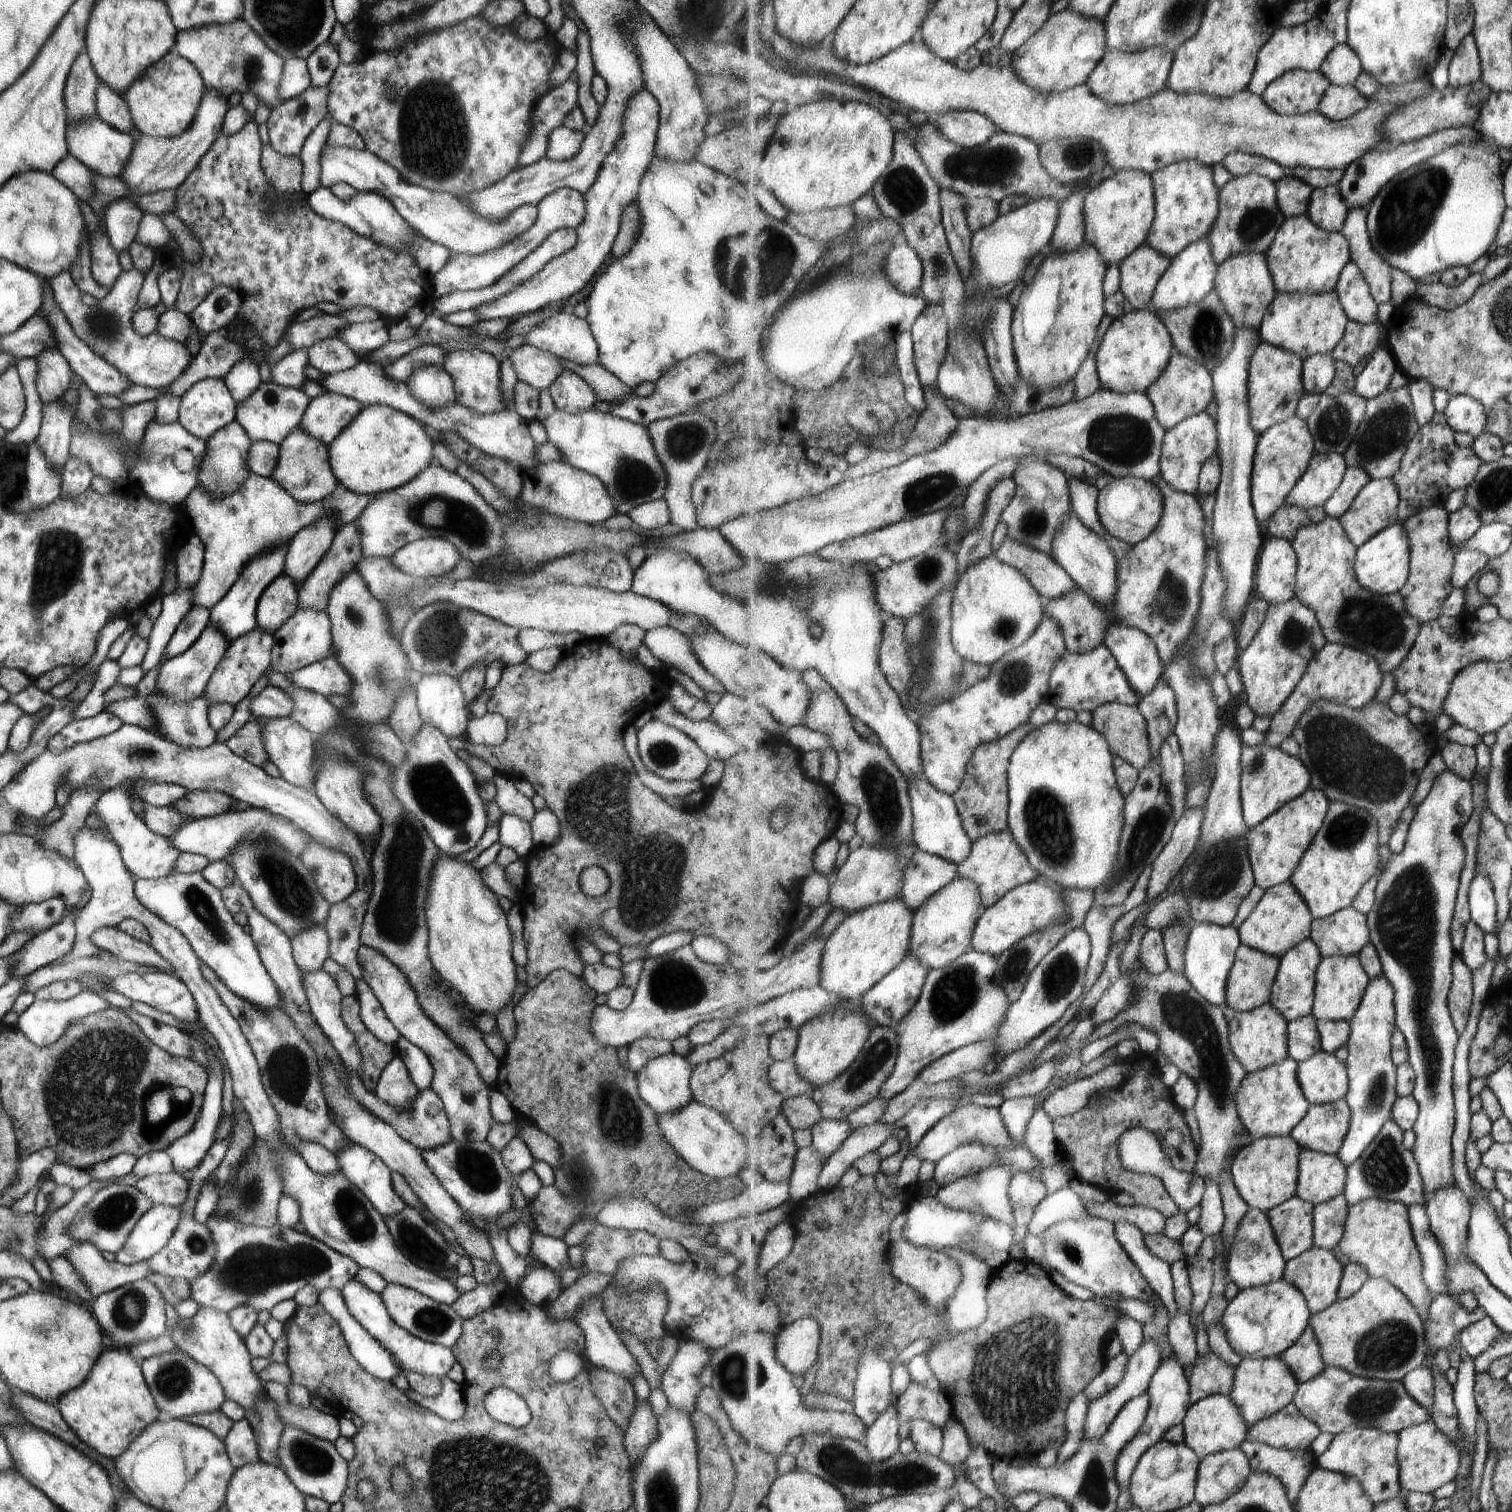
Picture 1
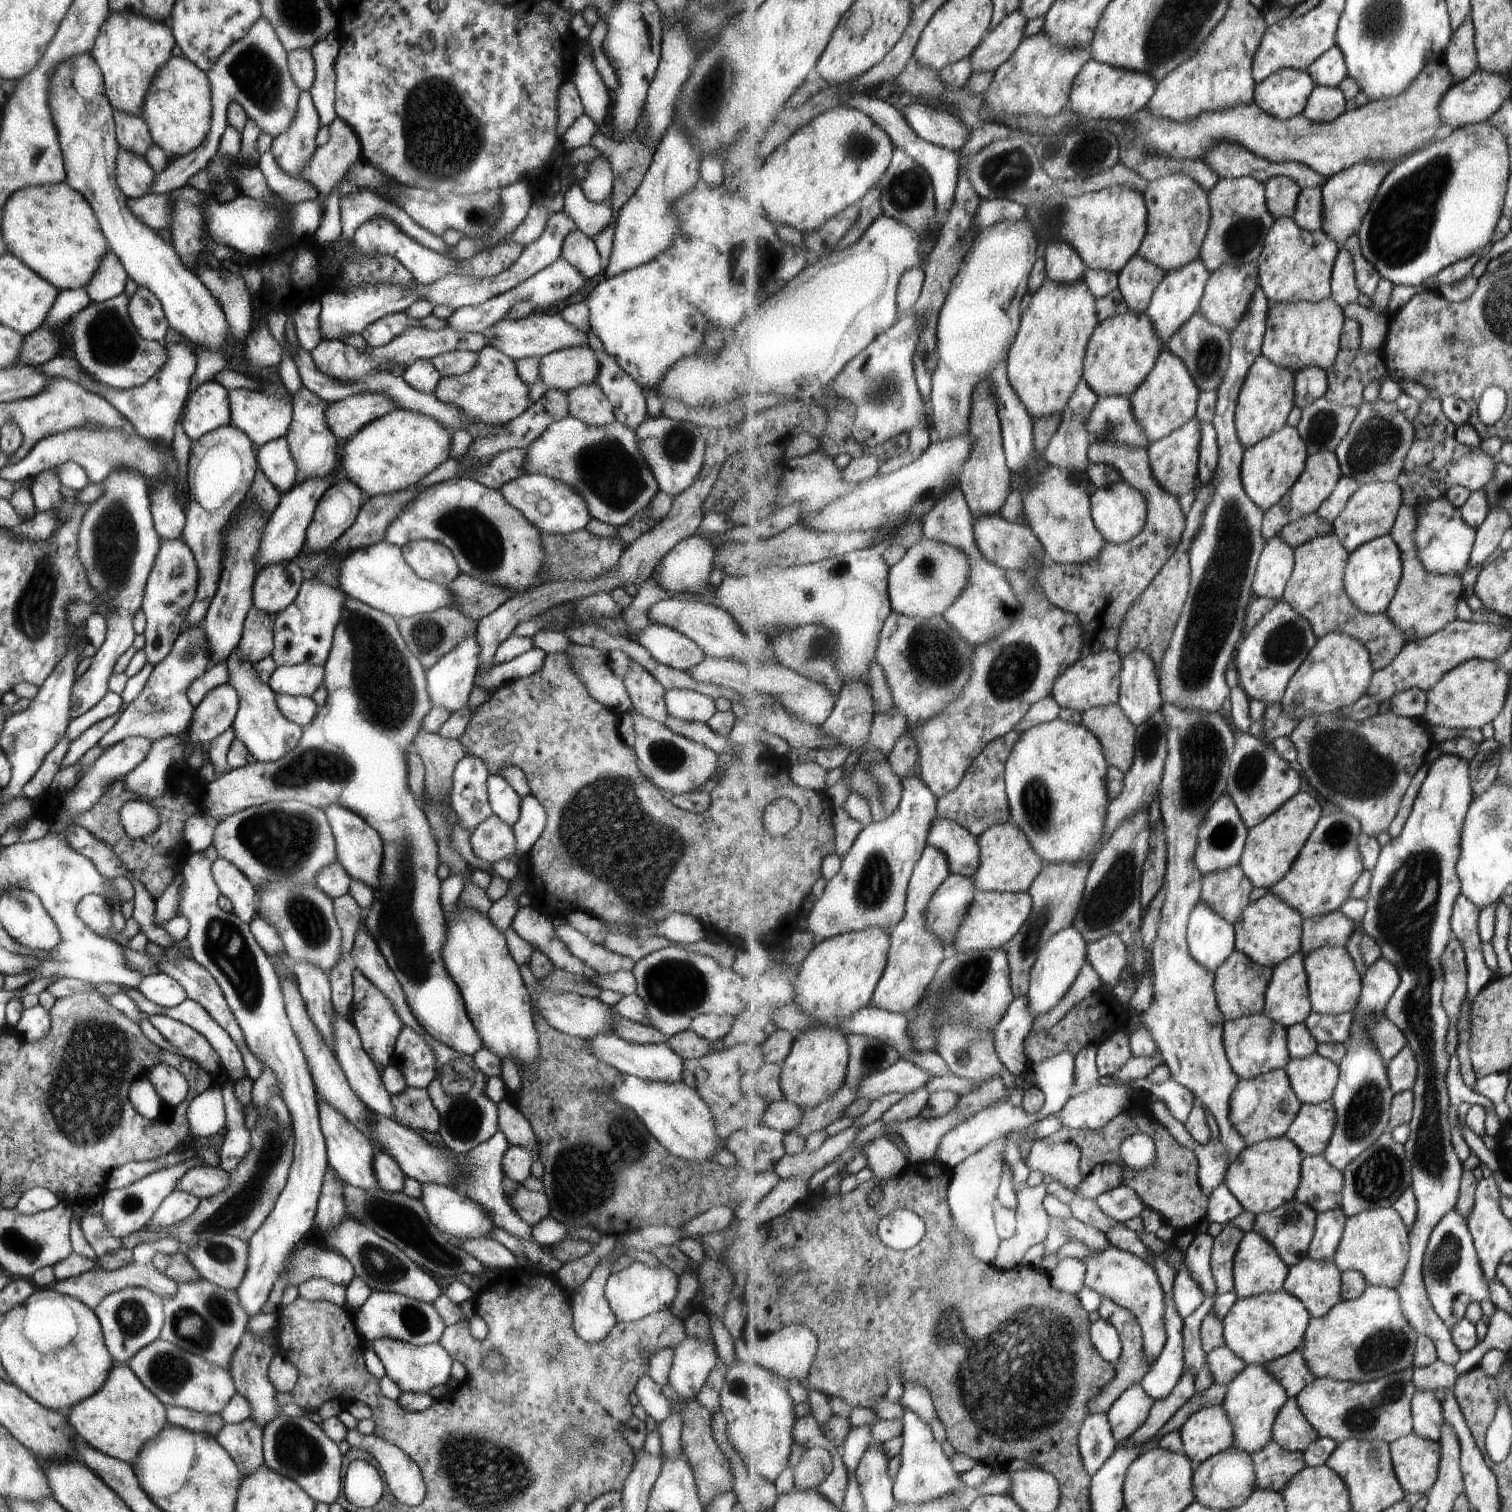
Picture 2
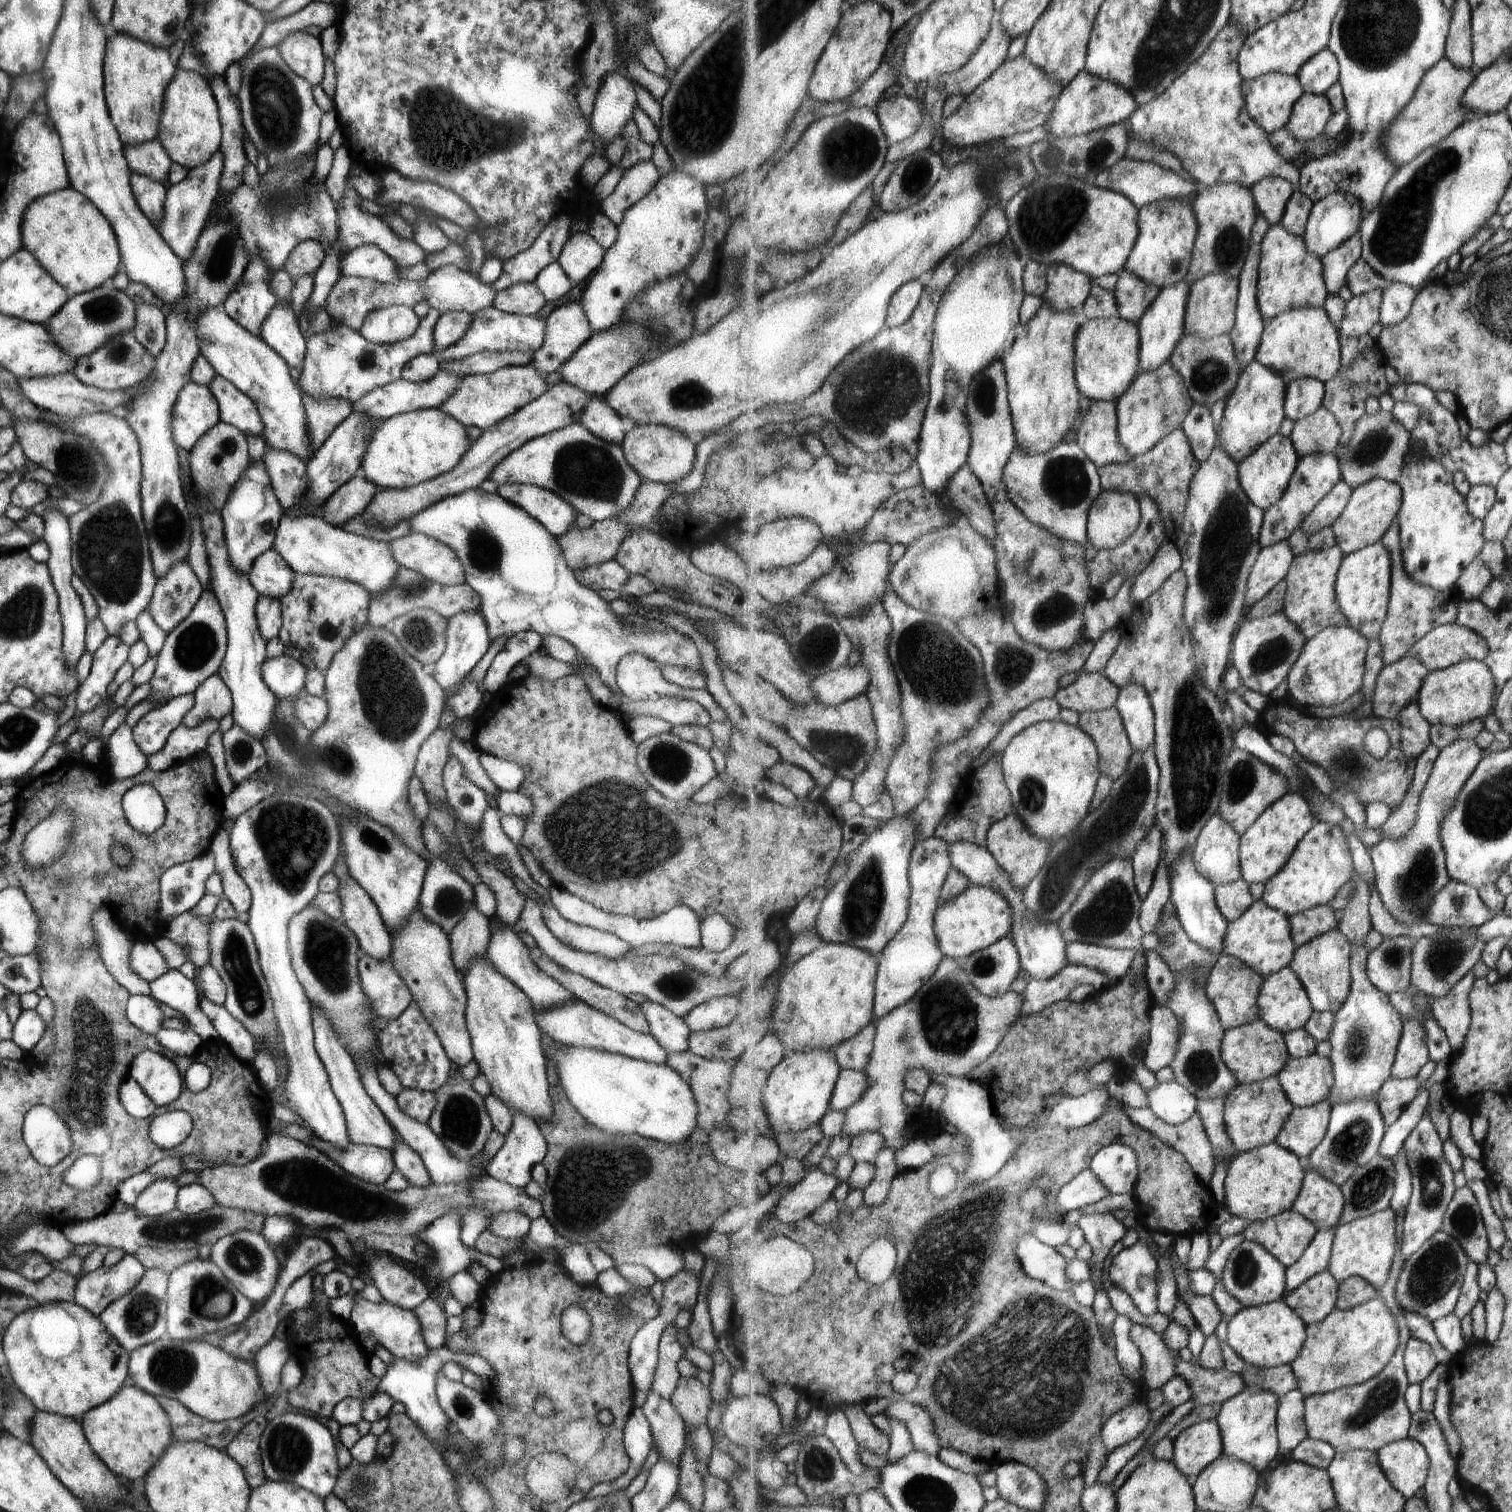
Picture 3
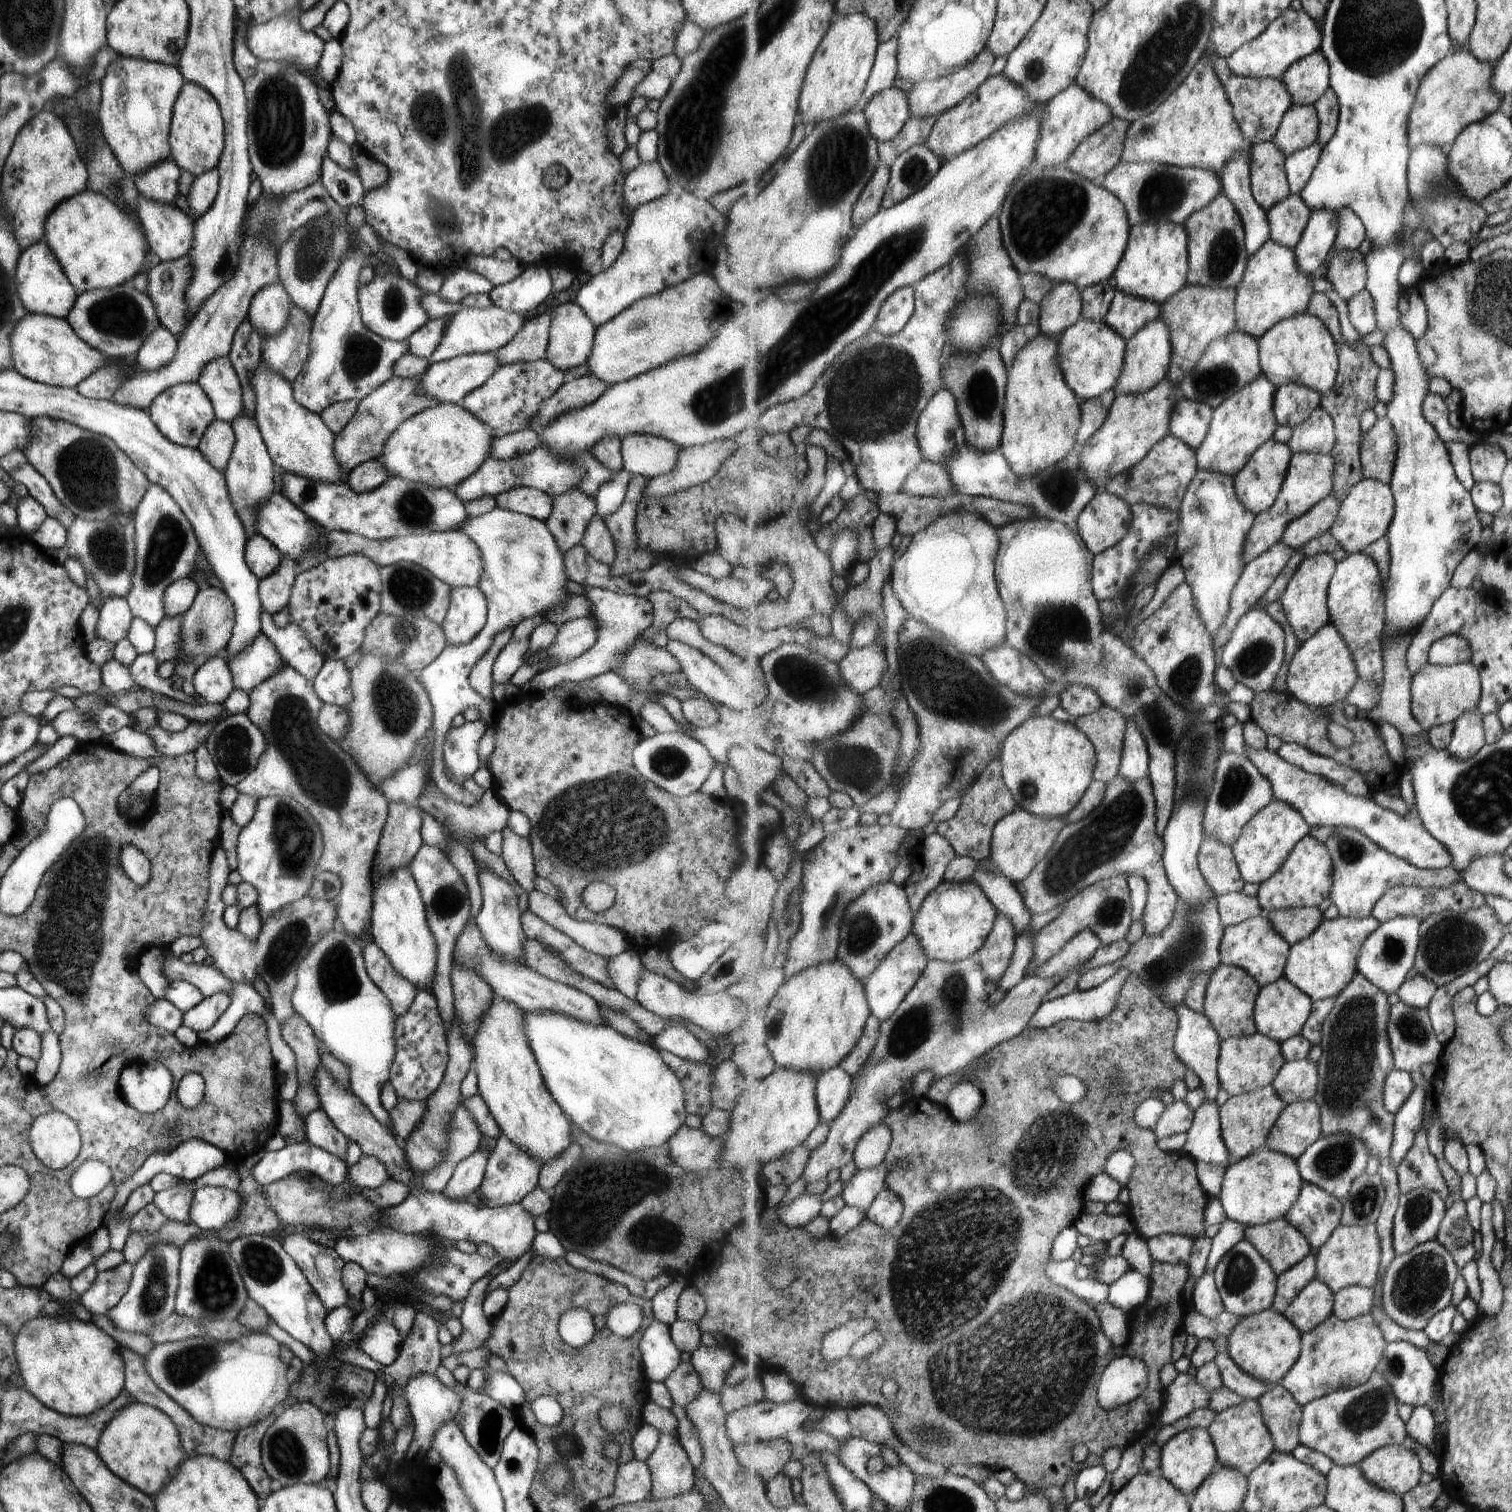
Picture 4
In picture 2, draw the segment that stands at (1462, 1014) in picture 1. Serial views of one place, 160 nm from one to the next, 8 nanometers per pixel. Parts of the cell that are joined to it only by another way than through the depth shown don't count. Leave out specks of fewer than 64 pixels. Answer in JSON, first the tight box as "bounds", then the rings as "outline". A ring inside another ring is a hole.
{"bounds":[1440,936,1467,1058],"outline":[[[1453,936],[1440,962],[1444,974],[1442,1002],[1449,1015],[1449,1032],[1447,1032],[1447,1046],[1445,1046],[1447,1058],[1450,1058],[1457,1049],[1456,1022],[1461,1012],[1462,1002],[1466,999],[1465,994],[1467,994],[1467,960],[1462,942]]]}

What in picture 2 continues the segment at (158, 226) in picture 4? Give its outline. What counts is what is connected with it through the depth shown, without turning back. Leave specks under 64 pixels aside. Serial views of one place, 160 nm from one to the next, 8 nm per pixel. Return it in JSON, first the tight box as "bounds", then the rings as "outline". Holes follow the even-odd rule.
{"bounds":[114,146,154,199],"outline":[[[118,146],[114,179],[127,199],[136,199],[150,192],[154,173],[143,155],[131,153]]]}

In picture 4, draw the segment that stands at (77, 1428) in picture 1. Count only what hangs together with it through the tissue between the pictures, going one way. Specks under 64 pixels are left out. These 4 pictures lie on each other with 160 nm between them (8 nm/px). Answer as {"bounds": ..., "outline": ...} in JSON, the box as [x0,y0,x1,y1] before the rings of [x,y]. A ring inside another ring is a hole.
{"bounds":[94,1401,186,1498],"outline":[[[135,1401],[115,1413],[103,1428],[94,1450],[115,1476],[151,1498],[172,1479],[186,1457],[171,1419],[160,1410]]]}

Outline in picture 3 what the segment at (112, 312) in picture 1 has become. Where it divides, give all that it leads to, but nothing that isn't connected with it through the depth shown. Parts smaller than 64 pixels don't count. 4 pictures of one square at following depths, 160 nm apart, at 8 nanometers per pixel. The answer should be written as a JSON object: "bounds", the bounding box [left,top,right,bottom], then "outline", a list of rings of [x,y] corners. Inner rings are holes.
{"bounds":[71,331,153,391],"outline":[[[128,331],[122,335],[111,337],[90,355],[77,357],[71,372],[79,382],[87,386],[112,391],[137,384],[143,377],[148,376],[153,365],[153,357],[135,340],[133,333]]]}

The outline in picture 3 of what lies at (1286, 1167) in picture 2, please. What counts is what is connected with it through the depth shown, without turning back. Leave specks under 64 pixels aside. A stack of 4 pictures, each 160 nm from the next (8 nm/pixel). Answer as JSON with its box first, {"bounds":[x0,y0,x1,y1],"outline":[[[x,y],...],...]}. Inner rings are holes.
{"bounds":[1225,1142,1305,1223],"outline":[[[1276,1142],[1238,1153],[1225,1179],[1225,1207],[1233,1216],[1245,1218],[1251,1223],[1276,1217],[1292,1210],[1300,1196],[1305,1175],[1299,1157]]]}

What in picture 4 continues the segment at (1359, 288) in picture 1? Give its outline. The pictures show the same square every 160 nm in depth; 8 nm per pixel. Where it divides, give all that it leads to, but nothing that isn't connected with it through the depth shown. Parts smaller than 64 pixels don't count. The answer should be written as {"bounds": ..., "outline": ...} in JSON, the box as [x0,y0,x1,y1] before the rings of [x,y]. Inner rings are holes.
{"bounds":[1336,207,1366,253],"outline":[[[1349,207],[1337,212],[1339,232],[1336,238],[1336,253],[1339,251],[1356,251],[1359,244],[1366,239],[1366,228],[1361,217]]]}

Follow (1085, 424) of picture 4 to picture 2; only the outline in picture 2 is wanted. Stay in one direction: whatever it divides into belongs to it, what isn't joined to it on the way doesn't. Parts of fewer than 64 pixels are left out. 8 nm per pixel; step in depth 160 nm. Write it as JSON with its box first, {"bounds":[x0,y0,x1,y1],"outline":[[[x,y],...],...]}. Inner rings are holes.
{"bounds":[1037,439,1187,655],"outline":[[[1097,439],[1089,445],[1088,457],[1091,463],[1113,465],[1120,470],[1123,480],[1145,495],[1148,521],[1144,531],[1132,541],[1122,545],[1107,543],[1098,557],[1082,563],[1062,565],[1048,558],[1048,566],[1043,566],[1037,574],[1044,594],[1053,605],[1082,618],[1085,655],[1107,649],[1116,650],[1125,615],[1173,556],[1187,522],[1179,498],[1162,487],[1152,475],[1147,449],[1129,443]]]}

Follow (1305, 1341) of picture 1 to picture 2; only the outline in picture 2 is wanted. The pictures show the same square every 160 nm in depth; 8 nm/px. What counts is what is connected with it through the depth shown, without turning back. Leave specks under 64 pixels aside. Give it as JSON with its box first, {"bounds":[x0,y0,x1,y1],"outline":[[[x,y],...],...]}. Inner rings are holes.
{"bounds":[1265,1348,1316,1398],"outline":[[[1299,1348],[1293,1354],[1265,1364],[1265,1368],[1280,1381],[1281,1386],[1284,1386],[1285,1392],[1287,1392],[1289,1398],[1299,1397],[1300,1394],[1304,1392],[1304,1388],[1312,1385],[1316,1379],[1316,1376],[1310,1369],[1310,1366],[1305,1362],[1305,1357],[1302,1352],[1303,1350]]]}

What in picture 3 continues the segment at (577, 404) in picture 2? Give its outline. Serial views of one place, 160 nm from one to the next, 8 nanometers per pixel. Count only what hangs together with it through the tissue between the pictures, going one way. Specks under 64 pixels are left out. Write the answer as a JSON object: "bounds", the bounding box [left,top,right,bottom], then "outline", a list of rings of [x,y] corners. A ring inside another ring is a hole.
{"bounds":[579,396,634,446],"outline":[[[592,396],[585,405],[579,422],[595,436],[620,446],[625,433],[631,430],[634,424],[605,406],[601,397],[604,396]]]}

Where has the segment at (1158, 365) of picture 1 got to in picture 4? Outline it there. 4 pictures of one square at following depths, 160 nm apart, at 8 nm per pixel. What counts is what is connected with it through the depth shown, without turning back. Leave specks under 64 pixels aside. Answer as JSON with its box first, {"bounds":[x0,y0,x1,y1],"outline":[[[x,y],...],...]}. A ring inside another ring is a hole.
{"bounds":[1058,318,1127,400],"outline":[[[1081,318],[1059,337],[1058,364],[1064,379],[1081,400],[1100,397],[1108,390],[1115,390],[1125,362],[1127,341],[1105,322]]]}

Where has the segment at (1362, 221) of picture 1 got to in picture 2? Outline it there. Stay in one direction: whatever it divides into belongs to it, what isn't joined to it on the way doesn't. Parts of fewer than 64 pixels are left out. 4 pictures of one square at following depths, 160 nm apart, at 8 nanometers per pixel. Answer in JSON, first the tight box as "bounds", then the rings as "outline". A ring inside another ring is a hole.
{"bounds":[1342,234,1383,298],"outline":[[[1359,234],[1353,235],[1348,239],[1342,248],[1349,249],[1355,258],[1356,263],[1356,279],[1361,293],[1372,298],[1383,279],[1381,273],[1364,257],[1362,248],[1360,247]]]}

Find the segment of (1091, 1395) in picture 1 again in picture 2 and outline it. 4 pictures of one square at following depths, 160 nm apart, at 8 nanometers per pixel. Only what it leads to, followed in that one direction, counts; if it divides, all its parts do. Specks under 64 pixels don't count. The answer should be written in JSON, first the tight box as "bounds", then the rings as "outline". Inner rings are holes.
{"bounds":[1088,1297,1156,1413],"outline":[[[1103,1297],[1101,1306],[1098,1308],[1101,1318],[1108,1320],[1119,1331],[1122,1340],[1122,1355],[1116,1368],[1116,1378],[1111,1385],[1104,1387],[1104,1390],[1095,1397],[1088,1407],[1091,1413],[1108,1413],[1113,1403],[1123,1394],[1130,1386],[1140,1383],[1153,1368],[1156,1363],[1147,1353],[1144,1347],[1144,1338],[1142,1326],[1139,1324],[1137,1317],[1126,1308],[1119,1306],[1114,1300]]]}

